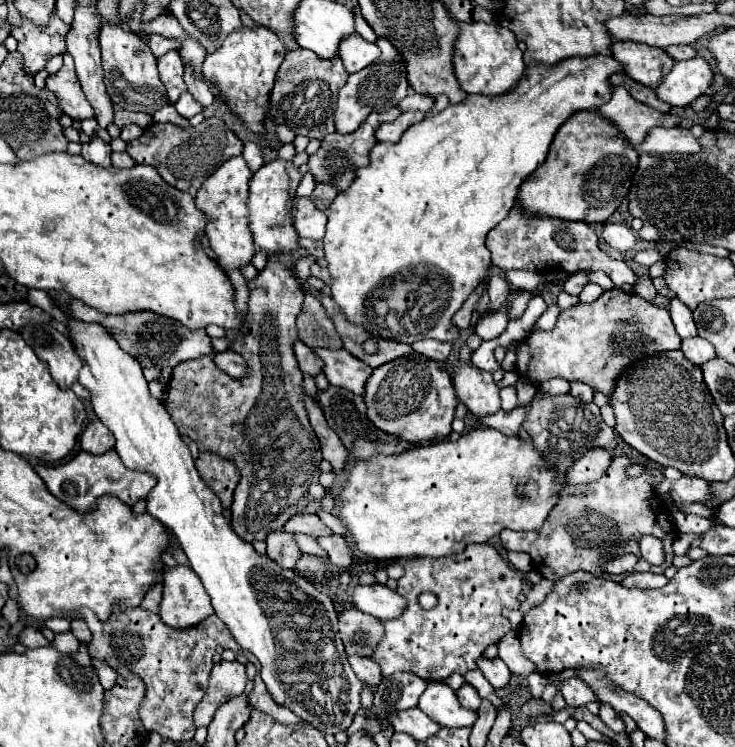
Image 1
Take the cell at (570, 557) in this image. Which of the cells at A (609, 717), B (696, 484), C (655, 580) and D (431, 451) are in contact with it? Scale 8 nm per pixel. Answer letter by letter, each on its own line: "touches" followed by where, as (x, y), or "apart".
A: apart
B: touches (657, 486)
C: touches (648, 571)
D: touches (541, 524)

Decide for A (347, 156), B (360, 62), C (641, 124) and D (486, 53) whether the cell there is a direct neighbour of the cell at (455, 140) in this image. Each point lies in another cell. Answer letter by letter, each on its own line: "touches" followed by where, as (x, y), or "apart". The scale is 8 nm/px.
A: touches (359, 167)
B: apart
C: touches (607, 100)
D: touches (500, 93)

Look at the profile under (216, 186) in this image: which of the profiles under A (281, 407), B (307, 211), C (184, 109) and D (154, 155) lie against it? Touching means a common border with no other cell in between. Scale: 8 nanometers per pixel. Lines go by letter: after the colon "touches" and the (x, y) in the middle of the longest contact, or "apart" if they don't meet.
A: touches (246, 297)
B: apart
C: apart
D: touches (214, 171)

